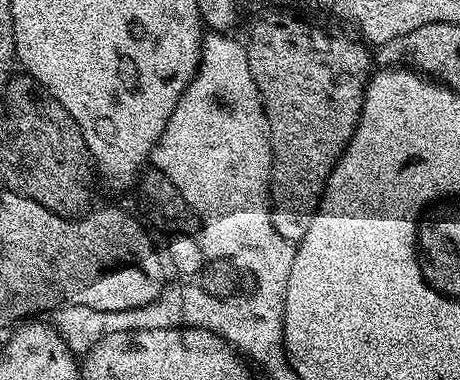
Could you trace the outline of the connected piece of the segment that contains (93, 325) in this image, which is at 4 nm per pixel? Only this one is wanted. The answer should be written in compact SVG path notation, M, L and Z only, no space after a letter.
M168 284L159 292L158 299L141 307L133 307L129 311L93 311L93 307L64 305L54 314L53 324L72 353L85 355L90 349L97 347L101 339L107 338L108 335L117 335L121 331L161 331L180 328L183 325L184 304L182 291L177 286Z

